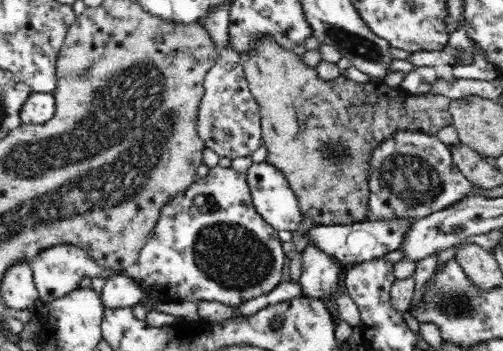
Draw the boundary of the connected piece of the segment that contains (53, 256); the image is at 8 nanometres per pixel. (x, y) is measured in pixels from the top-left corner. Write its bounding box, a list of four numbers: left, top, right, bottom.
[30,245,127,303]

